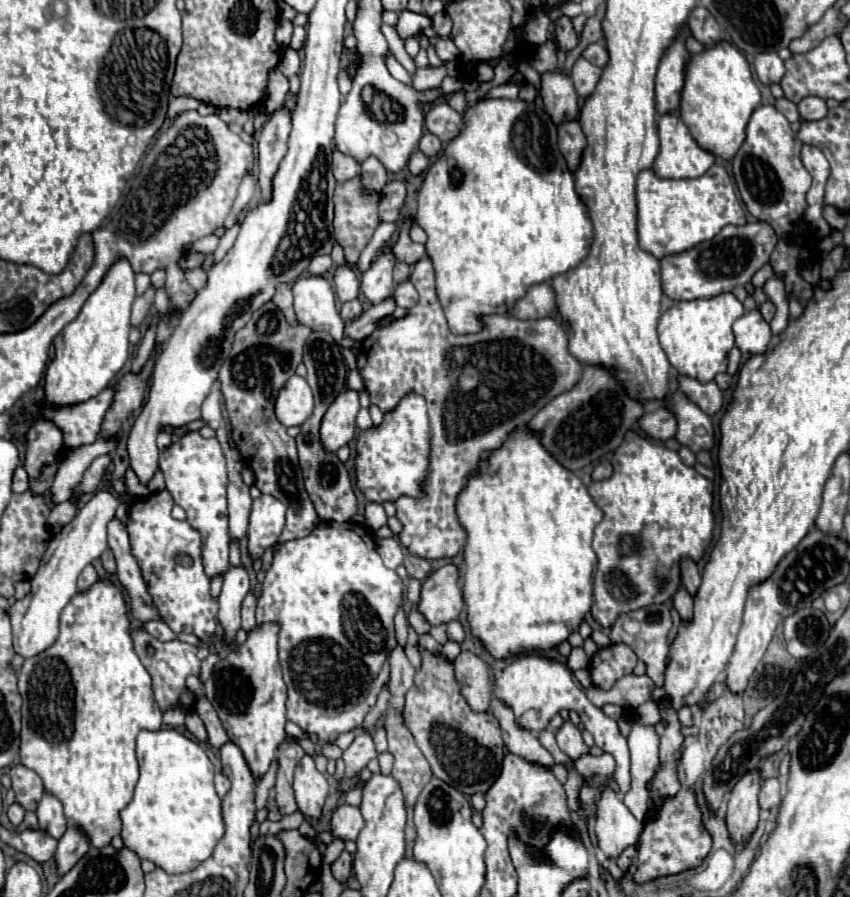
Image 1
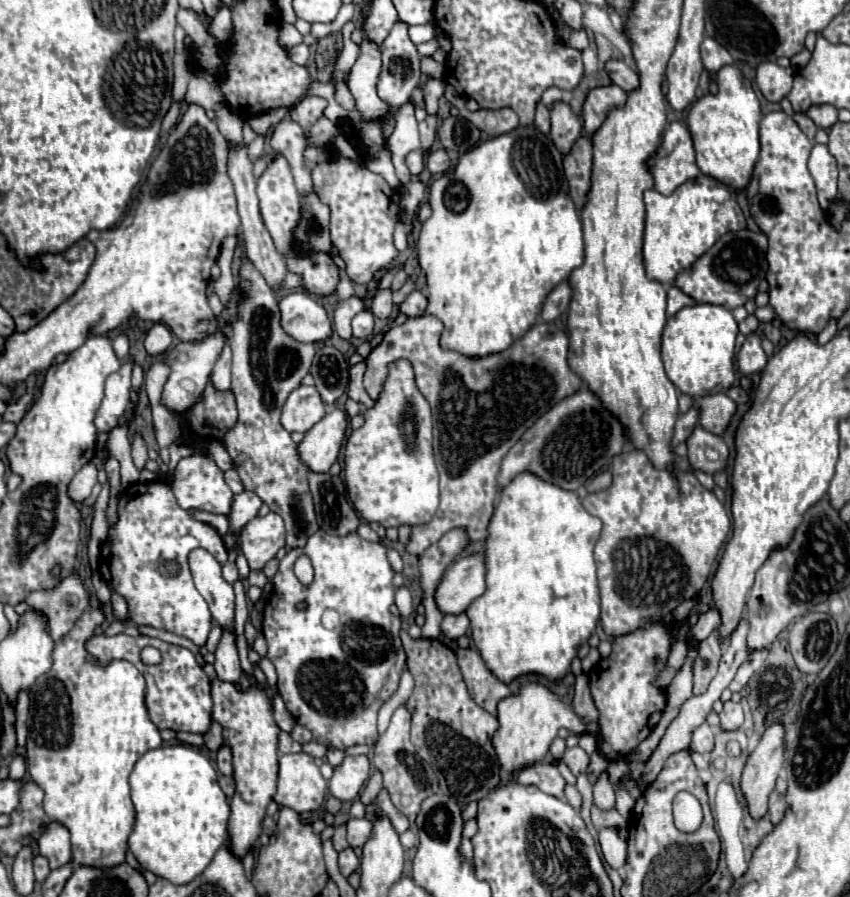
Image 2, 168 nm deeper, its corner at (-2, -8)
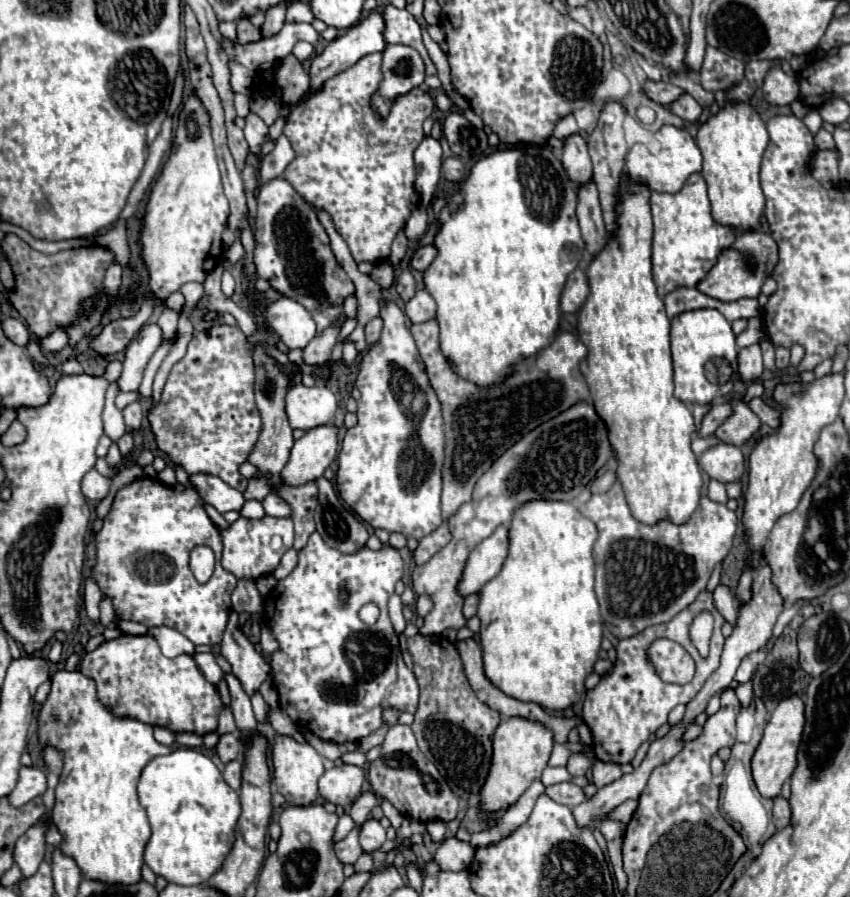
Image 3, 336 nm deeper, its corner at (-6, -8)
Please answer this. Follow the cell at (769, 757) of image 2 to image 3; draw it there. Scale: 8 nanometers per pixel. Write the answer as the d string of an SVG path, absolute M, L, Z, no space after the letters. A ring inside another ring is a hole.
M790 695L788 699L782 699L778 707L772 711L764 729L764 737L752 759L752 775L762 797L776 797L780 793L782 783L796 769L796 761L798 761L796 755L798 755L802 731L804 731L804 701L800 695Z

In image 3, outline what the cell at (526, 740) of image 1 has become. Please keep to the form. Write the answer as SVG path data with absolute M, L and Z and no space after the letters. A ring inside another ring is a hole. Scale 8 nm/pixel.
M556 783L552 787L546 787L546 795L566 807L576 807L586 799L582 787L578 787L574 783Z

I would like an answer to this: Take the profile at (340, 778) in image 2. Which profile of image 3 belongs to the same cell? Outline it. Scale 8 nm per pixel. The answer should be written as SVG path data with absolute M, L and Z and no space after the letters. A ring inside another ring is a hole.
M340 765L328 769L318 781L318 793L334 805L348 807L362 793L364 771L354 765Z

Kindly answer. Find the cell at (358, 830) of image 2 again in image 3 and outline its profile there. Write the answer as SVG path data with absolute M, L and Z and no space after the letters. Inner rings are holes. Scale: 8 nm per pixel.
M370 819L362 825L362 833L360 833L360 845L364 851L372 853L376 849L382 847L382 843L386 841L386 829L376 821L376 819Z

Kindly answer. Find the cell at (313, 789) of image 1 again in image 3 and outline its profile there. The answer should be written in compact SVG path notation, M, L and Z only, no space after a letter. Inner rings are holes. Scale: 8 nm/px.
M276 735L272 743L274 785L286 797L288 805L310 805L318 797L318 779L324 773L324 759L306 743L298 743L294 737Z

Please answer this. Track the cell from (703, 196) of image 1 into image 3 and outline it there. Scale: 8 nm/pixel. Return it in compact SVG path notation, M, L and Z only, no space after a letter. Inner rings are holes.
M692 173L676 195L654 191L650 195L650 209L654 217L652 271L660 297L678 287L696 287L716 265L718 255L734 243L734 229L716 225L710 215L706 181L700 173Z

